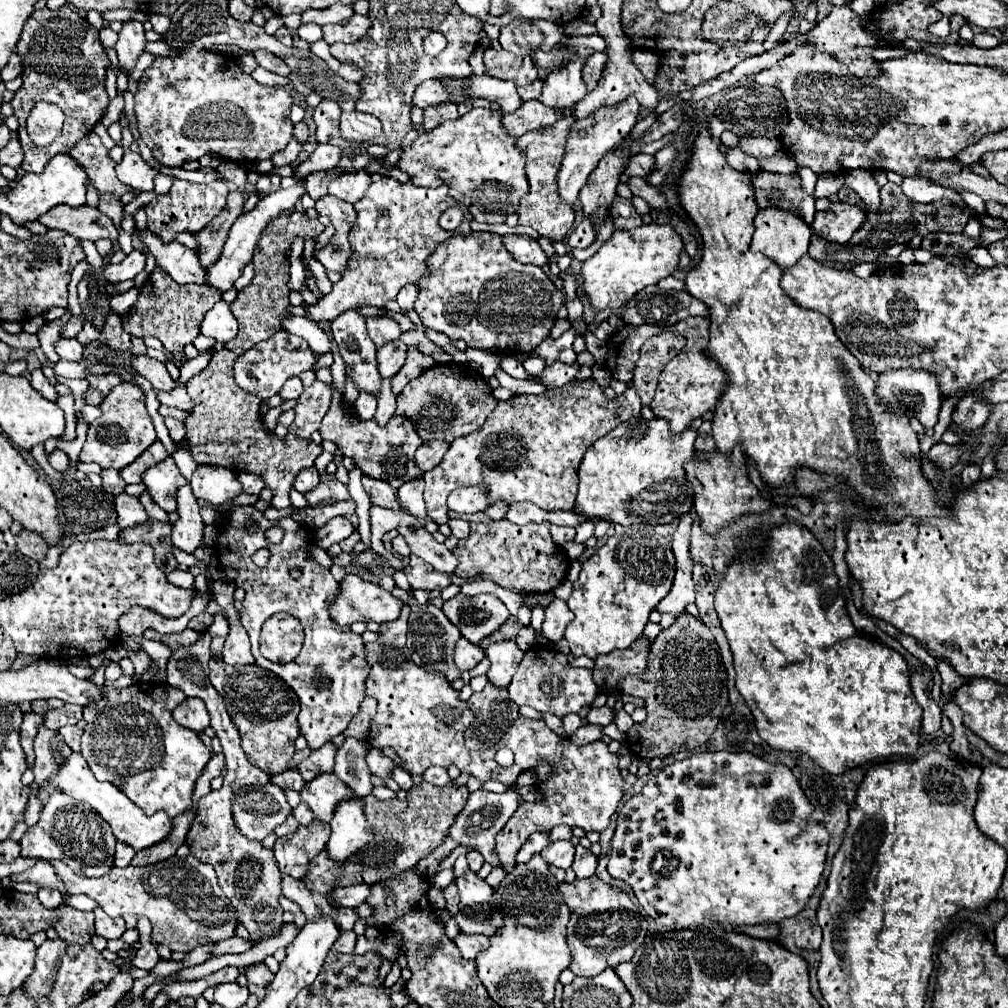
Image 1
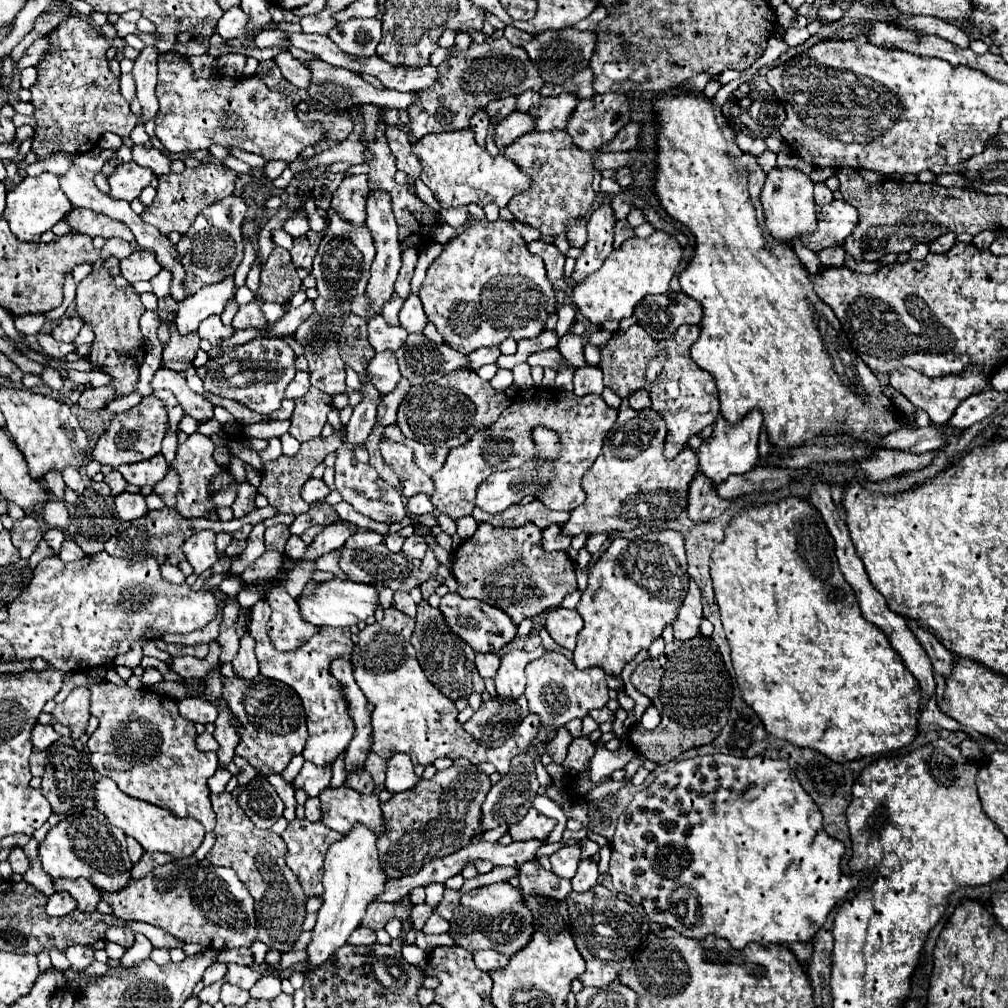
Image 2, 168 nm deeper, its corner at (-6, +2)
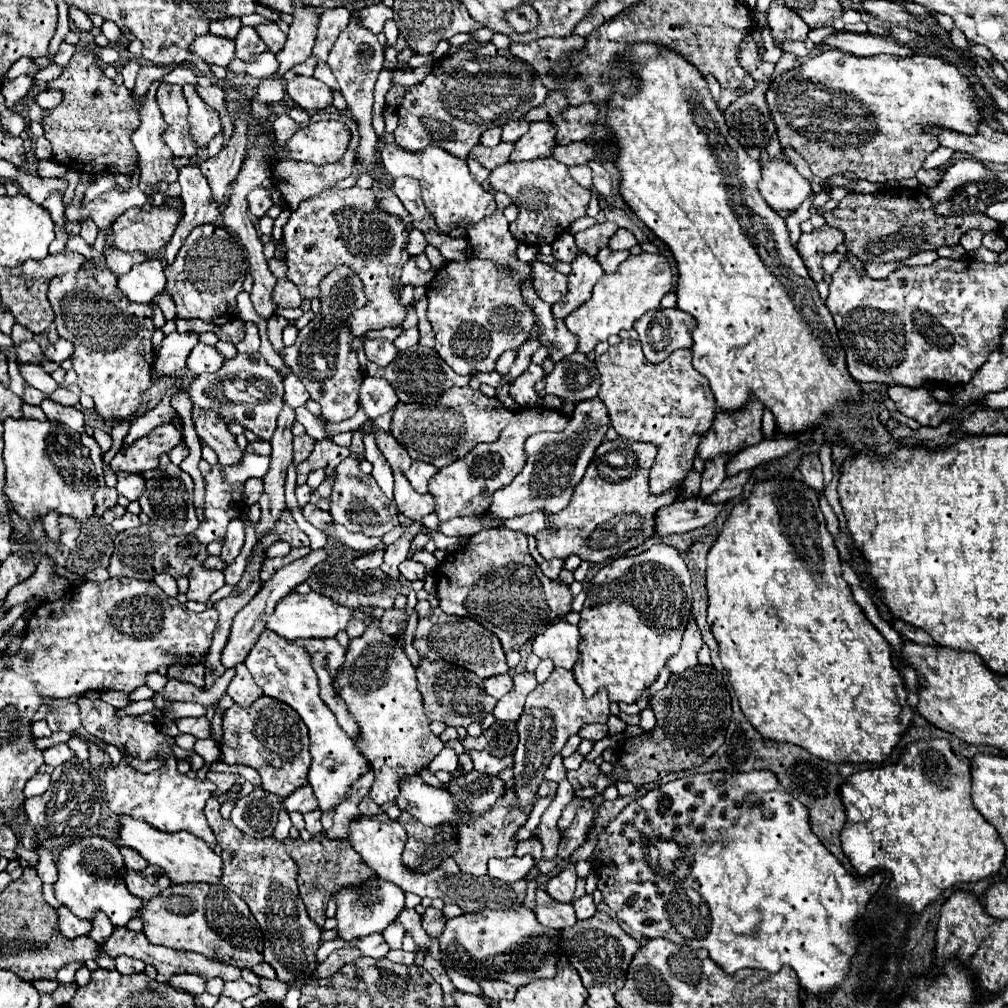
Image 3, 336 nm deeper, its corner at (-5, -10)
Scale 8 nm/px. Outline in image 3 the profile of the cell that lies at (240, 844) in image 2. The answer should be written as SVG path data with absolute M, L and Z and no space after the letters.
M216 798L208 800L206 818L222 848L220 884L236 892L250 906L254 918L258 920L258 926L264 934L264 962L268 962L276 970L280 982L308 978L318 966L314 952L320 946L318 940L322 930L308 916L306 906L298 894L296 862L288 856L280 840L272 836L258 840L234 828L232 820L222 818L220 802Z

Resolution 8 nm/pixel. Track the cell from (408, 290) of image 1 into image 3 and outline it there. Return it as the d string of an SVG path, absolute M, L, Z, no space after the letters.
M416 326L406 328L406 330L394 340L394 344L396 344L398 350L408 350L408 348L414 346L416 342L418 342L418 328L416 328Z

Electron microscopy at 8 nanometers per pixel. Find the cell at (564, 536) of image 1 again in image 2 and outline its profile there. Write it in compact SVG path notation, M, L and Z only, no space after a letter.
M551 524L543 530L542 546L545 551L567 550L571 546L569 536L561 536L561 528L557 524Z

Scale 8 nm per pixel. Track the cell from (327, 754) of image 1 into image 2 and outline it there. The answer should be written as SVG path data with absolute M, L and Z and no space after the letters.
M305 762L299 776L293 782L295 790L305 790L309 796L319 796L331 780L331 768L329 766L315 766L311 762Z

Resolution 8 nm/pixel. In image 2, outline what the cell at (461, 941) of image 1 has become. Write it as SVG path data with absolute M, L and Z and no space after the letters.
M477 950L473 952L473 958L483 972L491 972L495 968L503 968L509 964L509 958L503 954L497 954L495 950Z

